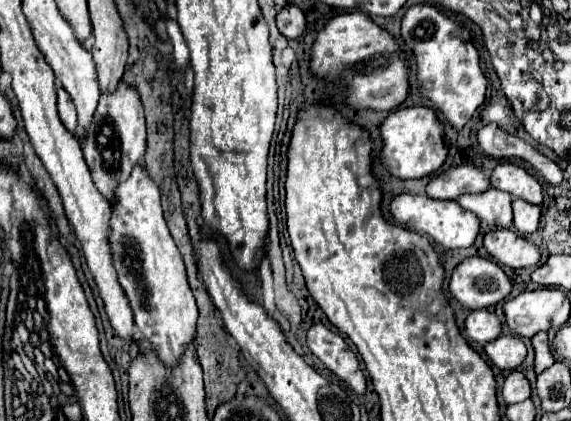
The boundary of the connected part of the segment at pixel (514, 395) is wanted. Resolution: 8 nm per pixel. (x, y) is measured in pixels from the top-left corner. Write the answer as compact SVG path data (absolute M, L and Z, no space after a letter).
M512 371L506 381L504 381L504 387L502 387L502 397L504 401L510 405L510 403L520 403L524 399L530 397L530 385L528 385L528 379L520 373L520 371Z

